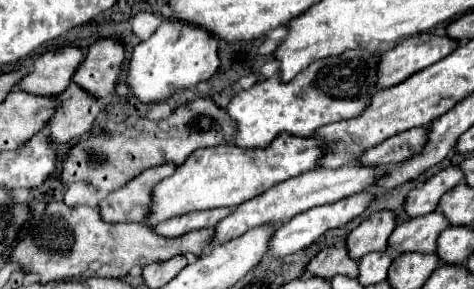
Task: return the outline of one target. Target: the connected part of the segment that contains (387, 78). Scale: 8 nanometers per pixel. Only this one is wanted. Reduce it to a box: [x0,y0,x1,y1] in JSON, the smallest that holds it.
[378,32,456,88]

